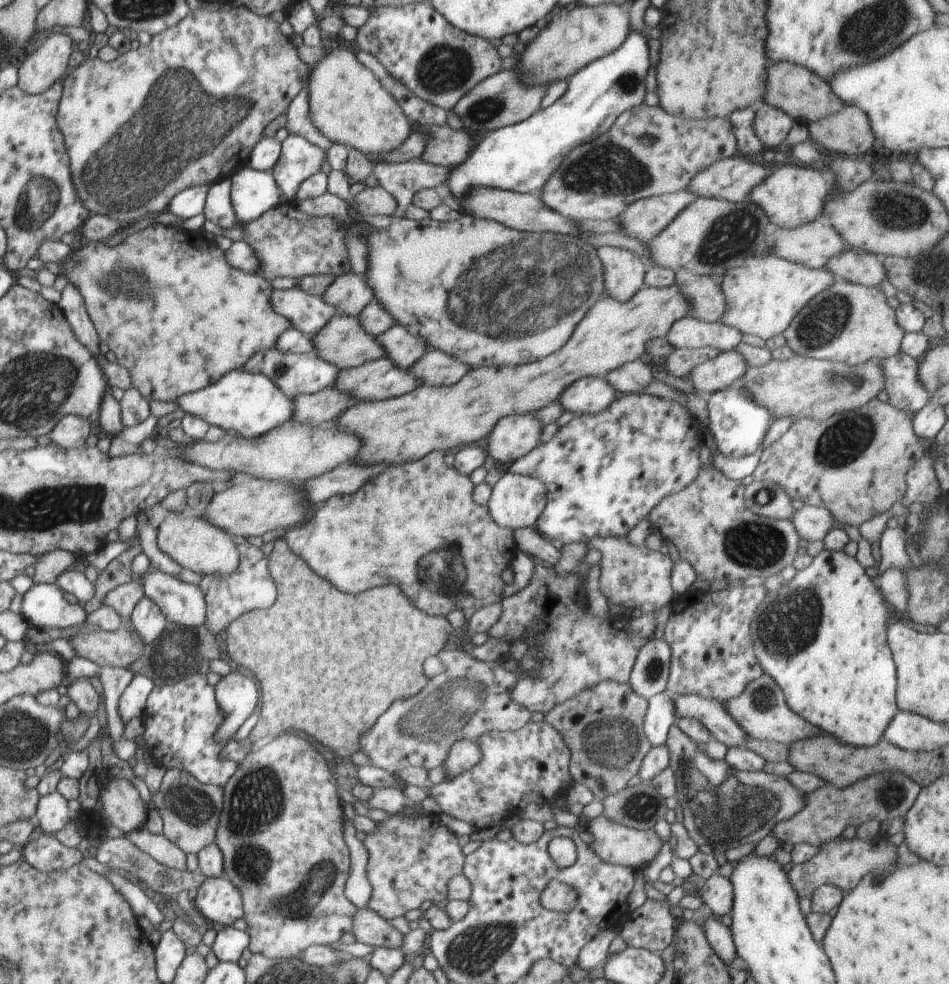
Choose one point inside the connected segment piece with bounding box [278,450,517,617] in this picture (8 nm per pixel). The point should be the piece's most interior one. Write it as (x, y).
(344, 540)

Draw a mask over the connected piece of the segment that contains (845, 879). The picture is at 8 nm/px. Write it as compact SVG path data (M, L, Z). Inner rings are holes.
M837 837L822 844L818 848L817 854L809 862L794 864L787 876L788 882L794 888L798 898L810 899L814 892L824 884L832 884L842 888L842 890L850 891L860 883L864 876L895 866L898 859L896 847L888 839L886 840L886 846L882 846L882 848L880 846L874 846L874 848L868 846L866 848L866 844L868 842L858 840L858 838L844 840L842 837ZM858 844L864 844L862 854L860 854L860 846Z

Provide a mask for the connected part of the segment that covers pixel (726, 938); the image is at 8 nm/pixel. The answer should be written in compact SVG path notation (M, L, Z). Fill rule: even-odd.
M703 909L701 913L704 916L706 930L704 934L710 948L716 952L716 955L728 967L731 966L736 953L734 948L734 938L732 938L732 928L721 922L720 917L714 916L713 913Z

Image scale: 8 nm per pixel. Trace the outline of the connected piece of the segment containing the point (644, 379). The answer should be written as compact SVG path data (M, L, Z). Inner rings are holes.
M641 359L624 364L611 372L607 372L605 377L608 384L612 384L618 395L624 393L643 393L644 388L654 381L652 369L648 363Z

